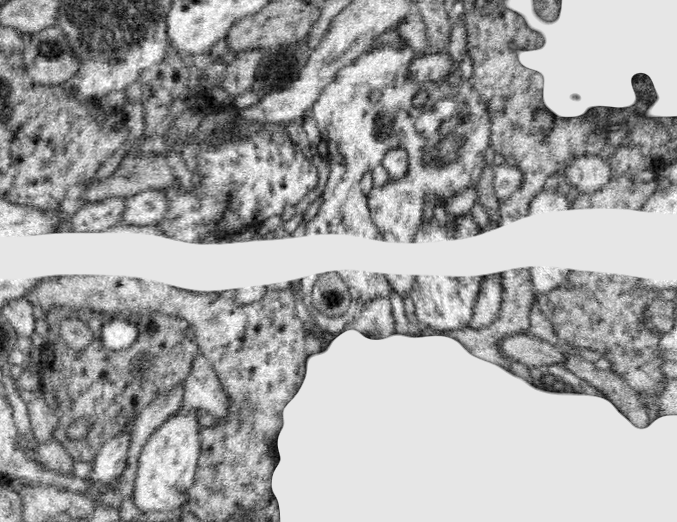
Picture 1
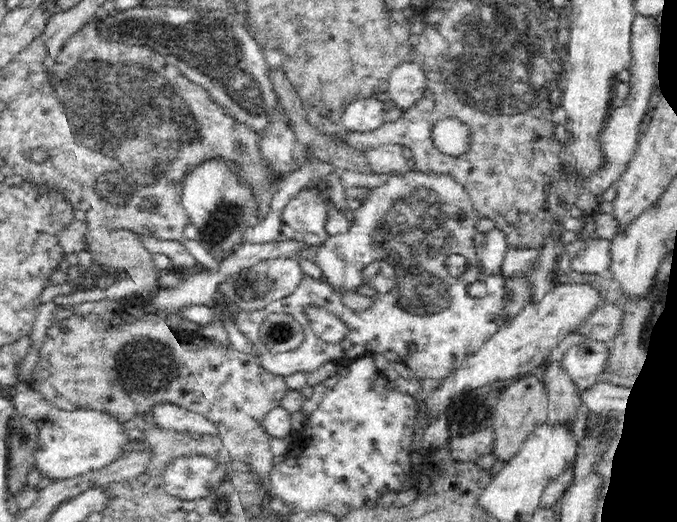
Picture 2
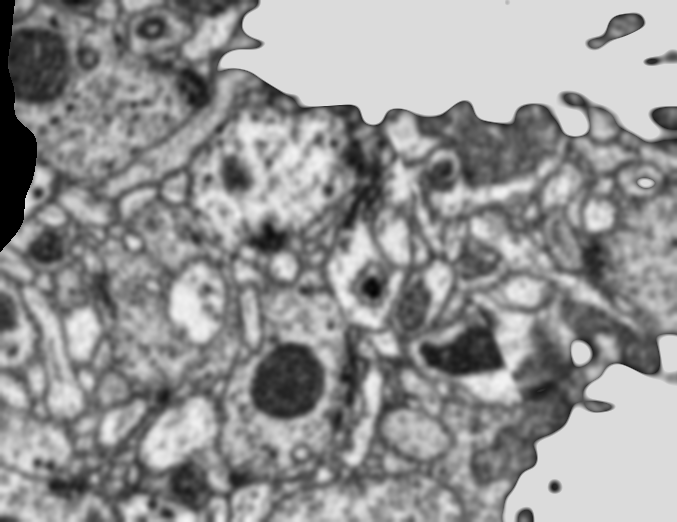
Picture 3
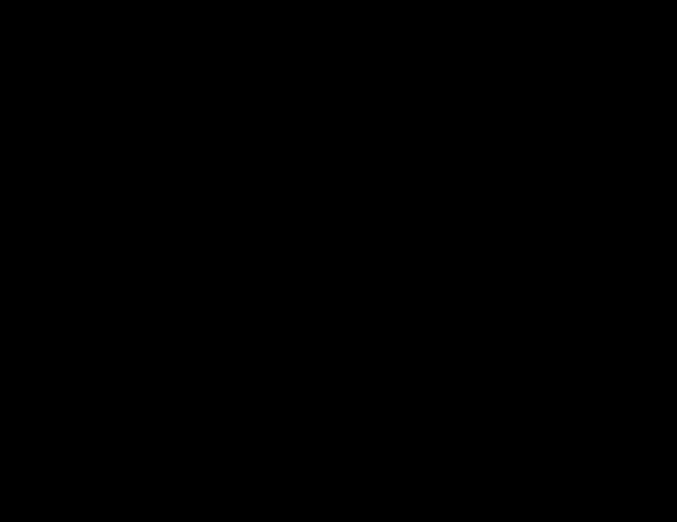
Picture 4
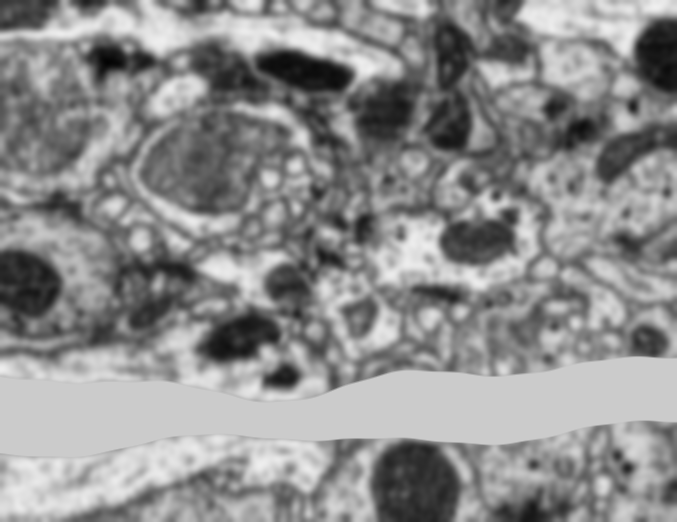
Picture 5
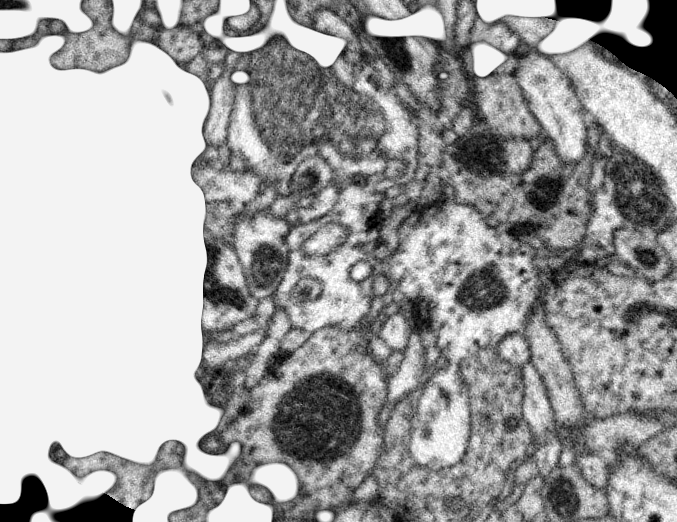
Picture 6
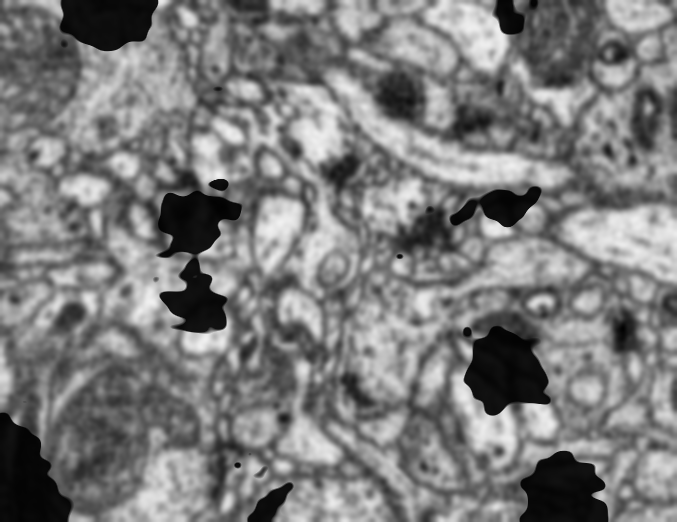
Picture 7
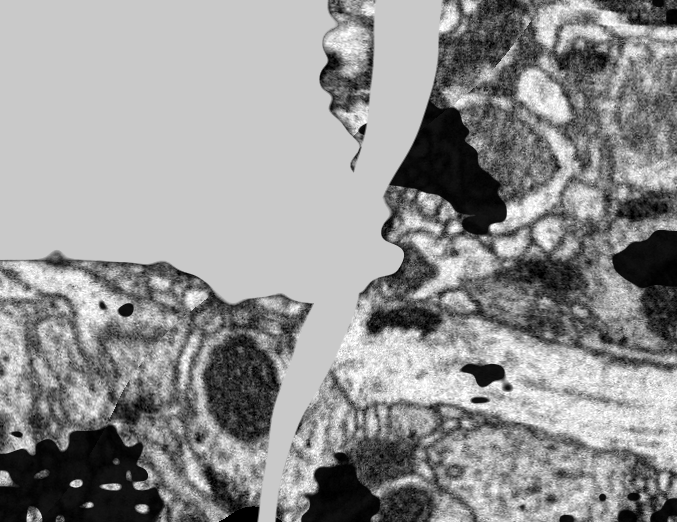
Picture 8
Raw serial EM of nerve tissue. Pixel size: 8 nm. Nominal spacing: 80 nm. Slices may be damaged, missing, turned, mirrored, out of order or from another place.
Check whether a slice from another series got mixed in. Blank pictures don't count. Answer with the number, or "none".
none

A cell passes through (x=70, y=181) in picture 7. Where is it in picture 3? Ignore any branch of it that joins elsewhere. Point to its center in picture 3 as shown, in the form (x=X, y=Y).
(x=600, y=214)

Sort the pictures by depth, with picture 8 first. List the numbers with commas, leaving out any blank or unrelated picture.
8, 5, 6, 3, 2, 1, 7

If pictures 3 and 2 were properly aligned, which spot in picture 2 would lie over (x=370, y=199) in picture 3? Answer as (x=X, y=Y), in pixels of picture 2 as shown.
(x=350, y=353)

